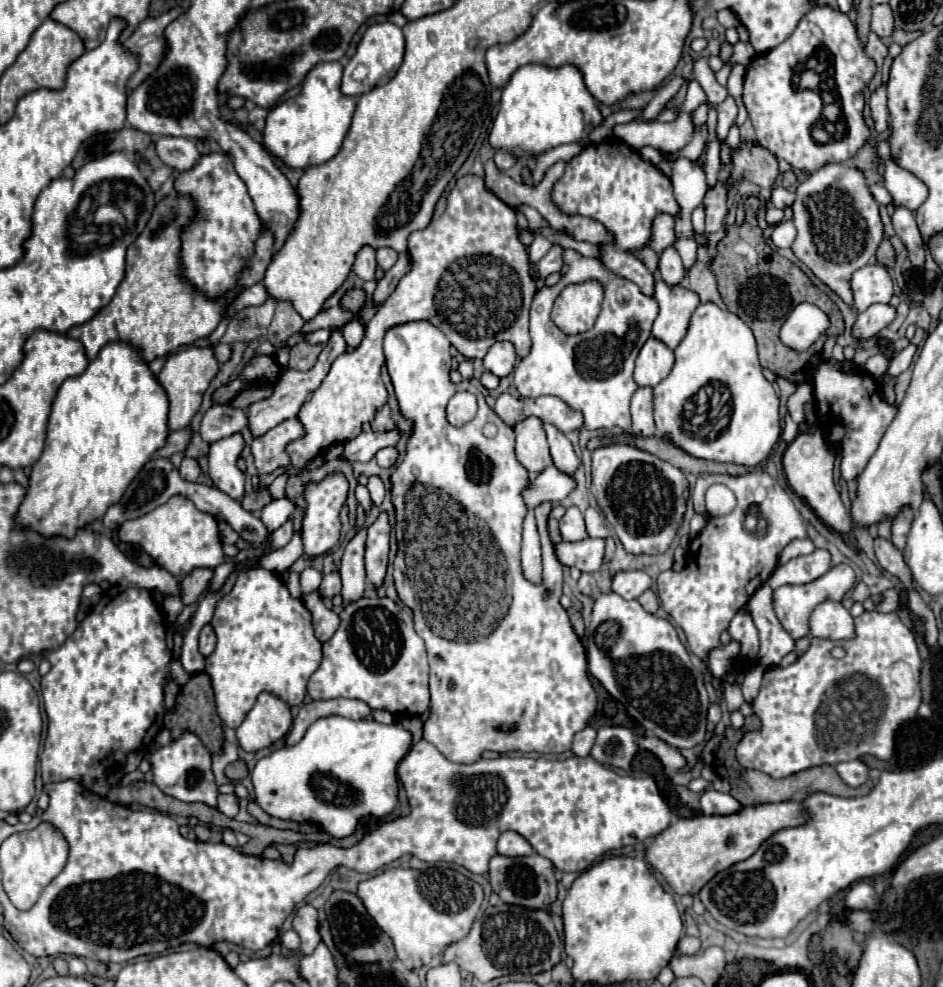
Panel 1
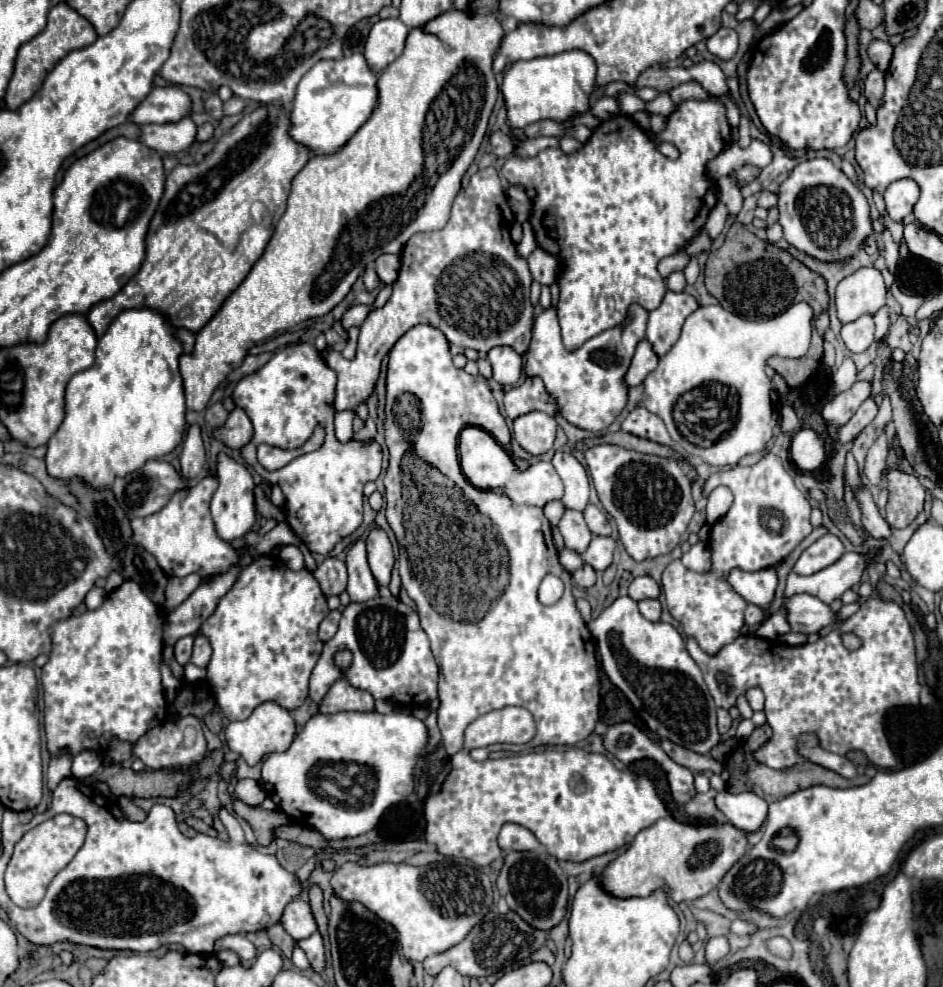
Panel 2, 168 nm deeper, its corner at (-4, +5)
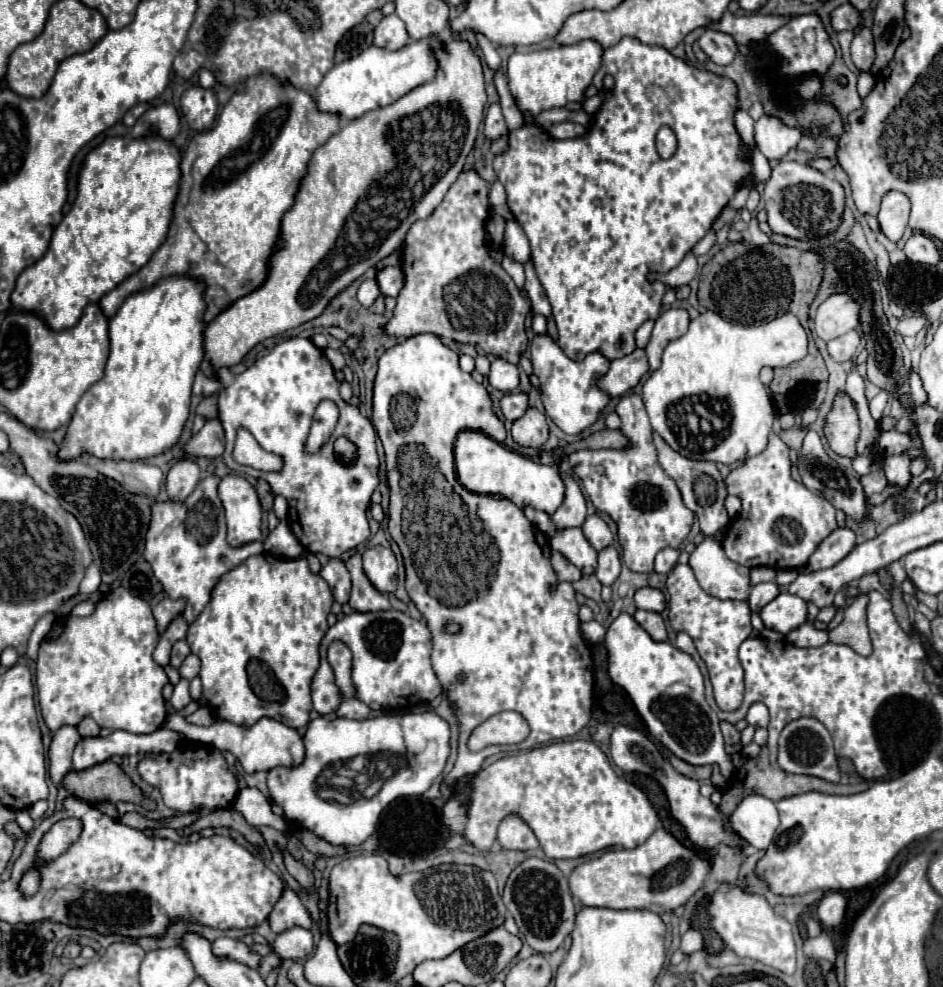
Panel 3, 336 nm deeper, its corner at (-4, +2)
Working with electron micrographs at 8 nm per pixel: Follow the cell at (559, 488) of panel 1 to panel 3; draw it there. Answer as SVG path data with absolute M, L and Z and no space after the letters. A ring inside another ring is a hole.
M462 431L454 445L454 457L458 463L458 469L456 469L458 481L468 491L484 493L484 495L488 495L488 493L502 495L502 497L510 499L516 507L530 505L548 515L552 515L564 501L564 481L556 467L542 465L528 457L522 457L522 455L506 449L498 441L490 439L484 433Z

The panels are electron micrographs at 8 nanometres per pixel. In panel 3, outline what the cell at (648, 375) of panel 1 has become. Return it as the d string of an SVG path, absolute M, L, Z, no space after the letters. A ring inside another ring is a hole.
M642 349L634 353L610 361L610 369L598 379L598 389L608 393L610 397L622 397L632 387L638 385L642 375L648 371L648 359Z

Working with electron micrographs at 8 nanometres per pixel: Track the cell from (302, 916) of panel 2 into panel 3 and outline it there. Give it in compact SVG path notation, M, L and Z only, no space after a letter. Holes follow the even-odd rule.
M286 889L282 893L282 897L278 899L278 903L274 905L274 909L270 911L268 925L274 933L282 933L282 931L296 927L296 925L310 929L312 919L308 915L304 903L300 901L300 897L292 889Z

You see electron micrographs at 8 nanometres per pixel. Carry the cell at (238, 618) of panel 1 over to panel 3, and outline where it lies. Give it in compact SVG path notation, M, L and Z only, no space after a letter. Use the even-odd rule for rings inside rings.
M308 551L298 559L276 559L274 555L262 553L246 559L220 577L208 605L188 627L186 641L202 663L200 679L204 685L204 699L218 719L244 727L254 725L262 717L270 717L292 729L308 725L312 711L310 683L320 667L318 647L328 631L326 617L334 597L328 583L310 571L306 555Z

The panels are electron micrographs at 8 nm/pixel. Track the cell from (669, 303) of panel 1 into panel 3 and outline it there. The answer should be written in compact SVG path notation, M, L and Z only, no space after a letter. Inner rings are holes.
M668 309L664 311L654 325L650 343L646 345L646 355L650 363L650 371L656 371L660 367L660 357L666 345L678 337L682 337L688 331L688 313L684 309Z

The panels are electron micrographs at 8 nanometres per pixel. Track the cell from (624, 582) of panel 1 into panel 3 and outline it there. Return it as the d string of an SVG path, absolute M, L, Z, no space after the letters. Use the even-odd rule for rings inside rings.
M644 587L642 591L636 591L634 601L636 601L638 609L654 611L654 613L662 613L666 607L664 593L660 589L652 589L652 587Z

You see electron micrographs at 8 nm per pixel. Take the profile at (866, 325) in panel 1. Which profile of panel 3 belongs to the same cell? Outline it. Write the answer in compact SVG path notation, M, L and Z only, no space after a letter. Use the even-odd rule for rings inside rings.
M850 331L846 335L840 335L838 339L828 341L828 353L838 363L850 361L854 357L854 353L856 353L858 343L860 343L860 335L856 331Z

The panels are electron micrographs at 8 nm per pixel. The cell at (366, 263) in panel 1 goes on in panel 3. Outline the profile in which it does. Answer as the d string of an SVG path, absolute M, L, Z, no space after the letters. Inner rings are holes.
M366 279L358 289L358 301L364 307L370 307L378 295L380 295L380 289L378 289L378 283L374 279Z

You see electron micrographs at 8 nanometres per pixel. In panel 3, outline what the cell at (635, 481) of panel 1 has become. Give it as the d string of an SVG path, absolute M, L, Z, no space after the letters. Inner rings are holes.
M628 393L616 405L621 419L620 431L630 441L626 449L582 449L568 455L572 471L582 479L582 487L588 493L592 505L600 513L608 513L618 525L622 557L628 569L638 573L650 573L654 569L654 557L666 547L678 549L690 533L694 513L684 507L678 495L676 483L658 467L656 449L652 443L652 427L640 395Z

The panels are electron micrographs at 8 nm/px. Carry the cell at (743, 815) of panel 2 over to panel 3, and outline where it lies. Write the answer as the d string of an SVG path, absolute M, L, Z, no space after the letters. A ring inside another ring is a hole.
M748 795L730 815L732 829L758 851L766 851L780 825L774 801L762 795Z

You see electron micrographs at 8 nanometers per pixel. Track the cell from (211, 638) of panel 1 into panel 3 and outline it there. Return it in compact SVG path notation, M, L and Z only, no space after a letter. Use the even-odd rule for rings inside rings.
M188 655L186 659L184 659L184 663L180 665L180 677L184 677L184 679L194 679L196 675L198 675L198 671L200 671L200 663L198 663L198 657L196 655Z

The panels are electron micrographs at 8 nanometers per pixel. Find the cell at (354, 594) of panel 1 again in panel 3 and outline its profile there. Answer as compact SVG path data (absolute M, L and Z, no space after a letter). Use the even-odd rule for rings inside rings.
M354 553L346 561L346 569L352 575L352 595L350 595L350 607L358 613L368 611L386 611L390 609L390 601L386 595L374 589L374 585L368 581L368 577L362 571L362 555Z

